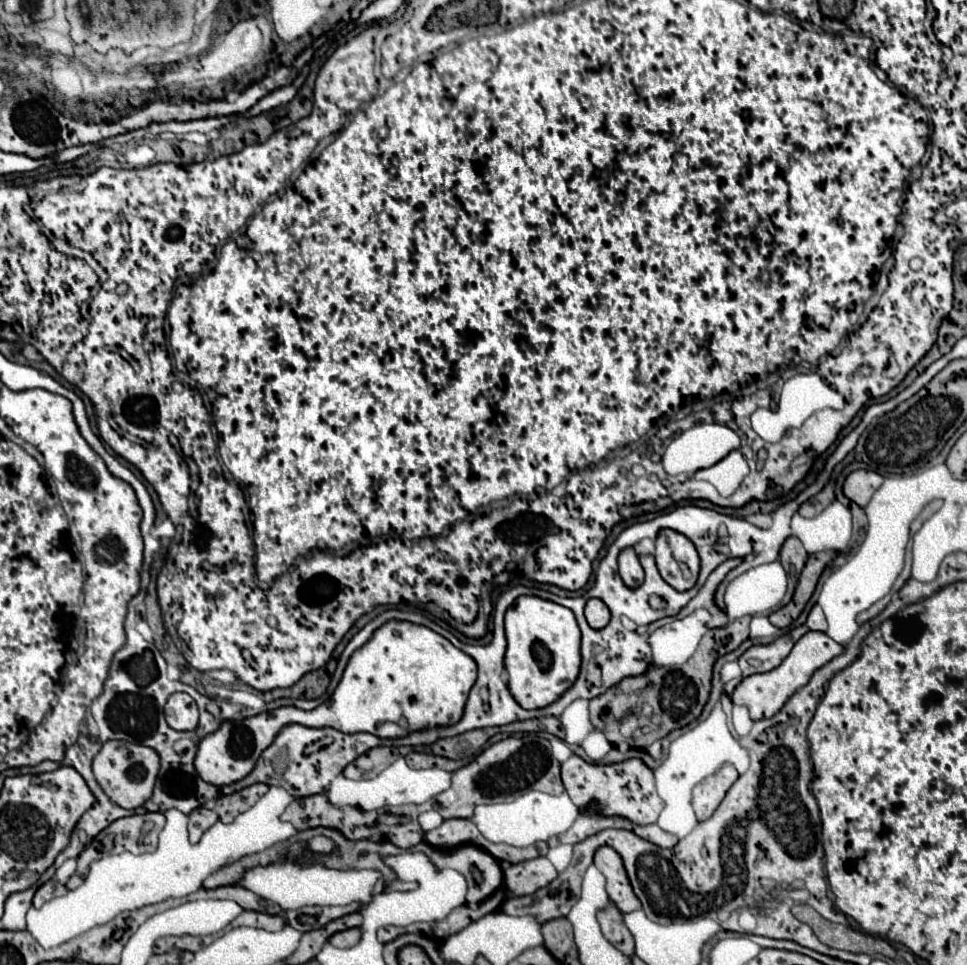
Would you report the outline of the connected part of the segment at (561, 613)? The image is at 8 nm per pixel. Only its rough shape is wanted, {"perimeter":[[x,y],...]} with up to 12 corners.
{"perimeter":[[519,597],[505,613],[509,691],[555,703],[579,677],[571,609]]}

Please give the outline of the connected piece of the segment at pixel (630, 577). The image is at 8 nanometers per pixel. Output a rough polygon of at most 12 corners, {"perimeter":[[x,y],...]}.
{"perimeter":[[633,549],[619,555],[619,575],[629,589],[643,583],[643,567]]}

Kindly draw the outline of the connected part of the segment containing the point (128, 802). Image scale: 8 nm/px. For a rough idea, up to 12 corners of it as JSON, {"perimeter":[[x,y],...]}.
{"perimeter":[[107,741],[93,759],[105,795],[123,809],[151,799],[159,755]]}

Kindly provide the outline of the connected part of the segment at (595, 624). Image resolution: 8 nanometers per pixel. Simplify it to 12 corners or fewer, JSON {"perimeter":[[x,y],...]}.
{"perimeter":[[589,599],[585,617],[591,629],[607,627],[611,613],[601,599]]}

